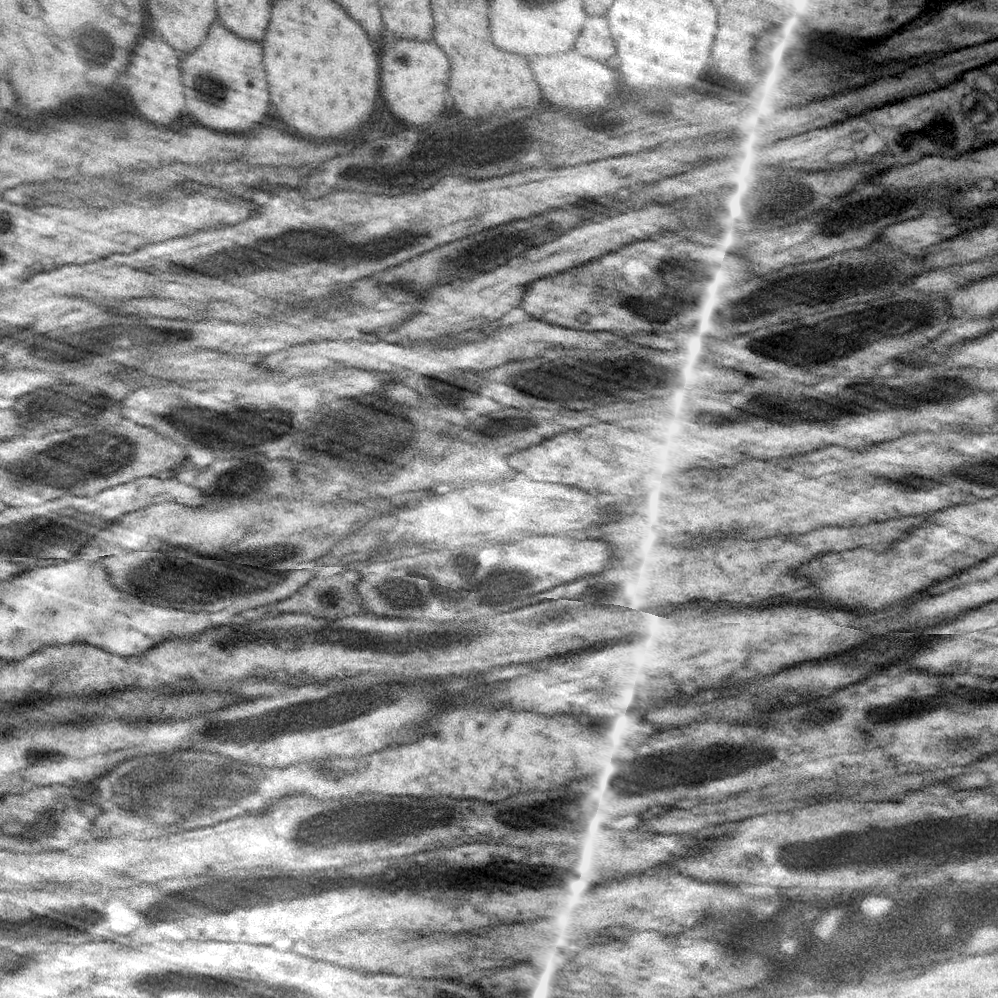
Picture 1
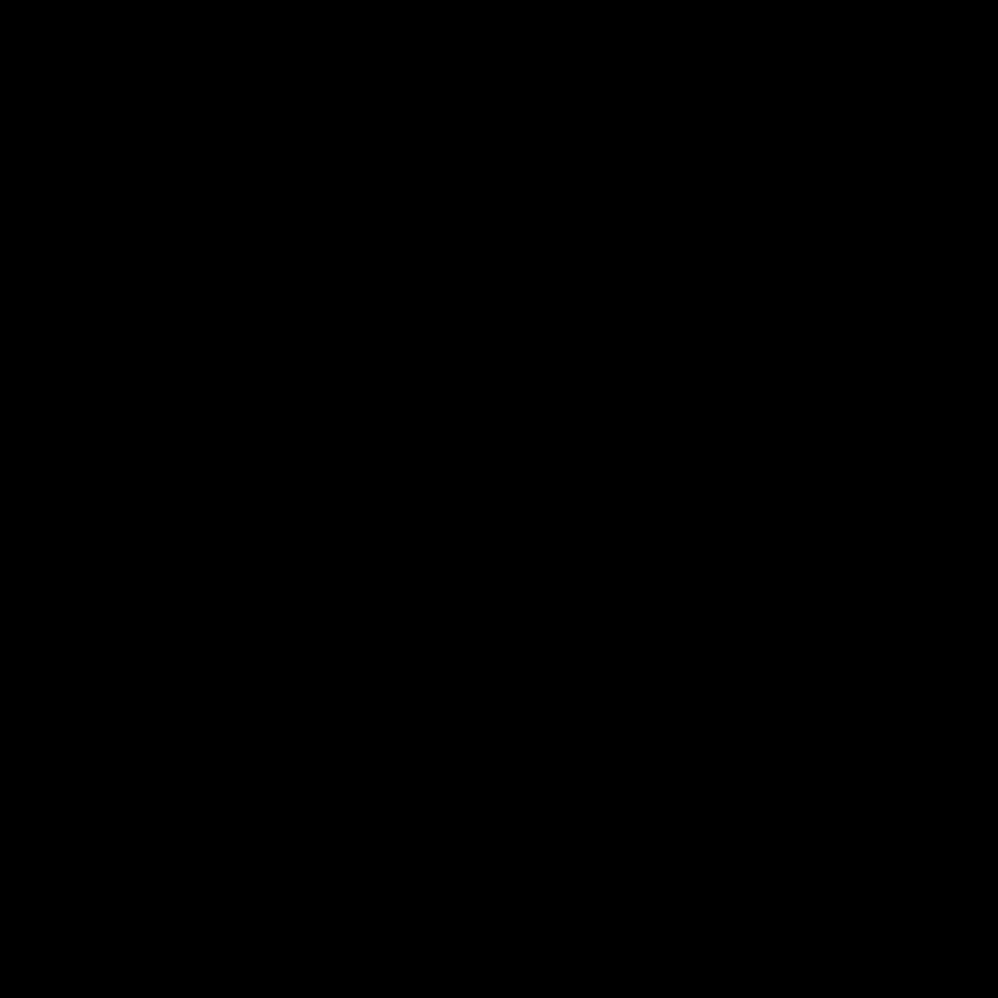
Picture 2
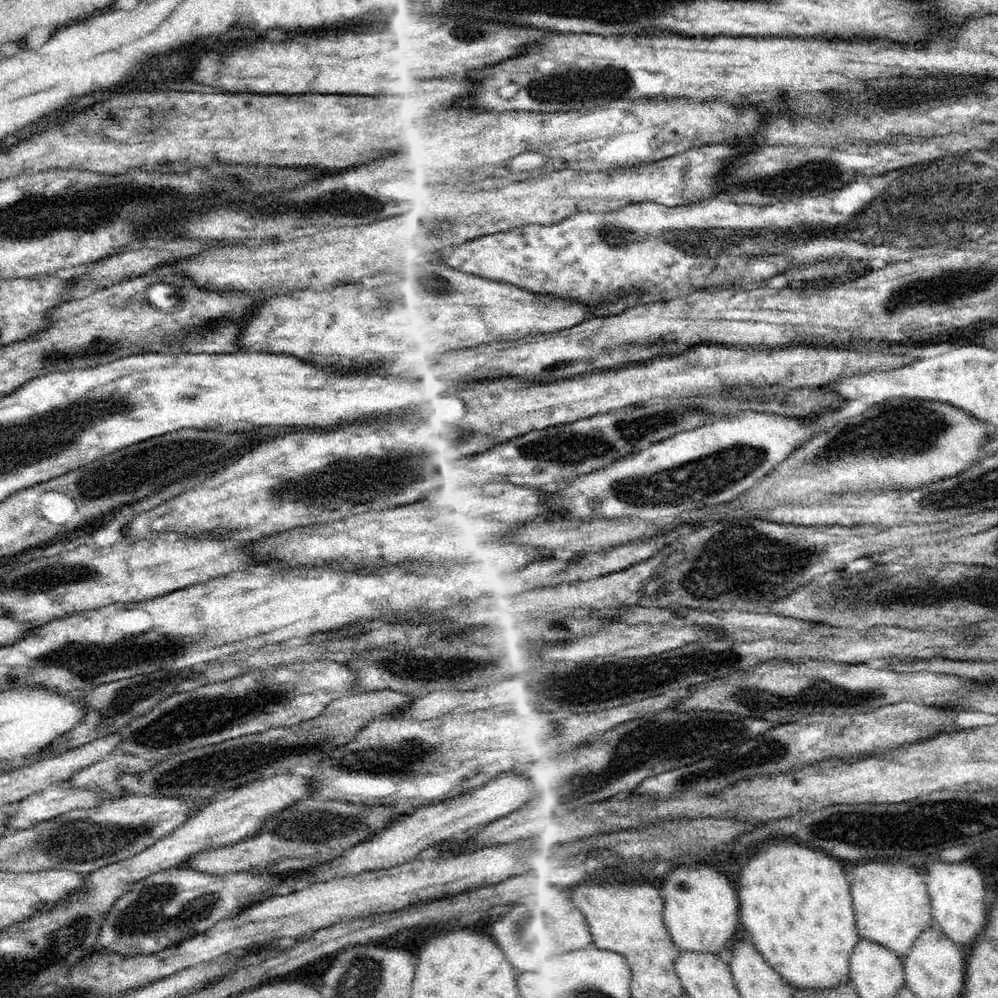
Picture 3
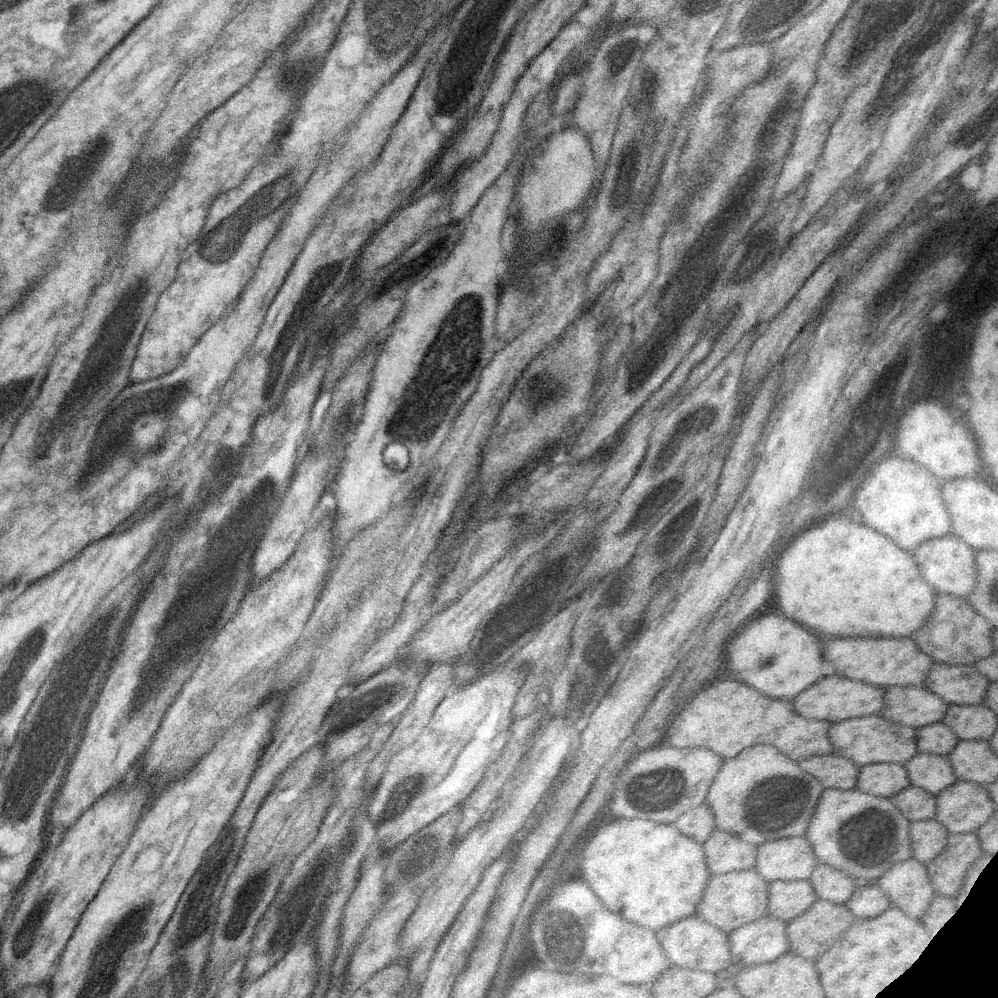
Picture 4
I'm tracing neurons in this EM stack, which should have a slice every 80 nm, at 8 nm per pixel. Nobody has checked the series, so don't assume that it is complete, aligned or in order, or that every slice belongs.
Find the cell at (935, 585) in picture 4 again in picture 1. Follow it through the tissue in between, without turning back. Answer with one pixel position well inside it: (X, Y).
(240, 6)

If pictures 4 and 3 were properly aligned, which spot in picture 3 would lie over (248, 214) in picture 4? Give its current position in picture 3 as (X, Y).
(659, 237)

